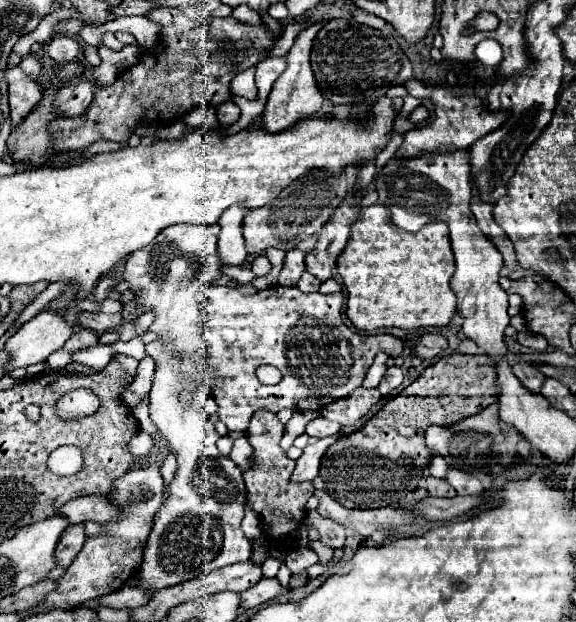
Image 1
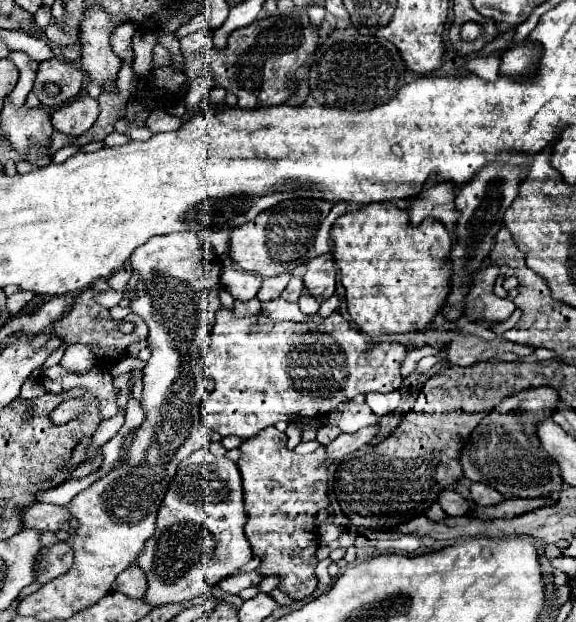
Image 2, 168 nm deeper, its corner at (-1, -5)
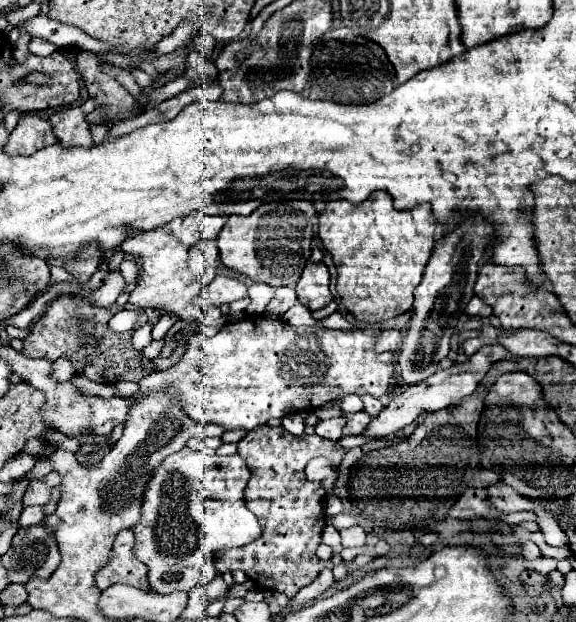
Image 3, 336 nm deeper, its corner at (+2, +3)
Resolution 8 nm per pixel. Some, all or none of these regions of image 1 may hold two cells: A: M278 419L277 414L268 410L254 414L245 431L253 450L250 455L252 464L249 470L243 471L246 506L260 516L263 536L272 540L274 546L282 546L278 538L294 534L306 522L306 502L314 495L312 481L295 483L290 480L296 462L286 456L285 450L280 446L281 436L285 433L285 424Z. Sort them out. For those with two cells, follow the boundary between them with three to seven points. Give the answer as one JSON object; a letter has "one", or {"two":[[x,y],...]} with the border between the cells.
{"A":"one"}

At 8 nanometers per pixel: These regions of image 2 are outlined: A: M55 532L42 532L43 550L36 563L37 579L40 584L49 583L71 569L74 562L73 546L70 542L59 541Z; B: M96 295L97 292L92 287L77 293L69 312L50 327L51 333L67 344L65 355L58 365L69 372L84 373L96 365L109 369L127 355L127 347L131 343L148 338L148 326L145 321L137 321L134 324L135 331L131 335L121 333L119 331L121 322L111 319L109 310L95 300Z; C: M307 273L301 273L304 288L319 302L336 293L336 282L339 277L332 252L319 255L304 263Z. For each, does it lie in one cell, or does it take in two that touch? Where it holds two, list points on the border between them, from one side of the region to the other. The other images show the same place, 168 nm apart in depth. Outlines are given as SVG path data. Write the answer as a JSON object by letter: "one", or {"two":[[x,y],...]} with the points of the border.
{"A":"one","B":{"two":[[67,346],[75,342],[87,344],[93,351],[97,364]]},"C":"one"}

